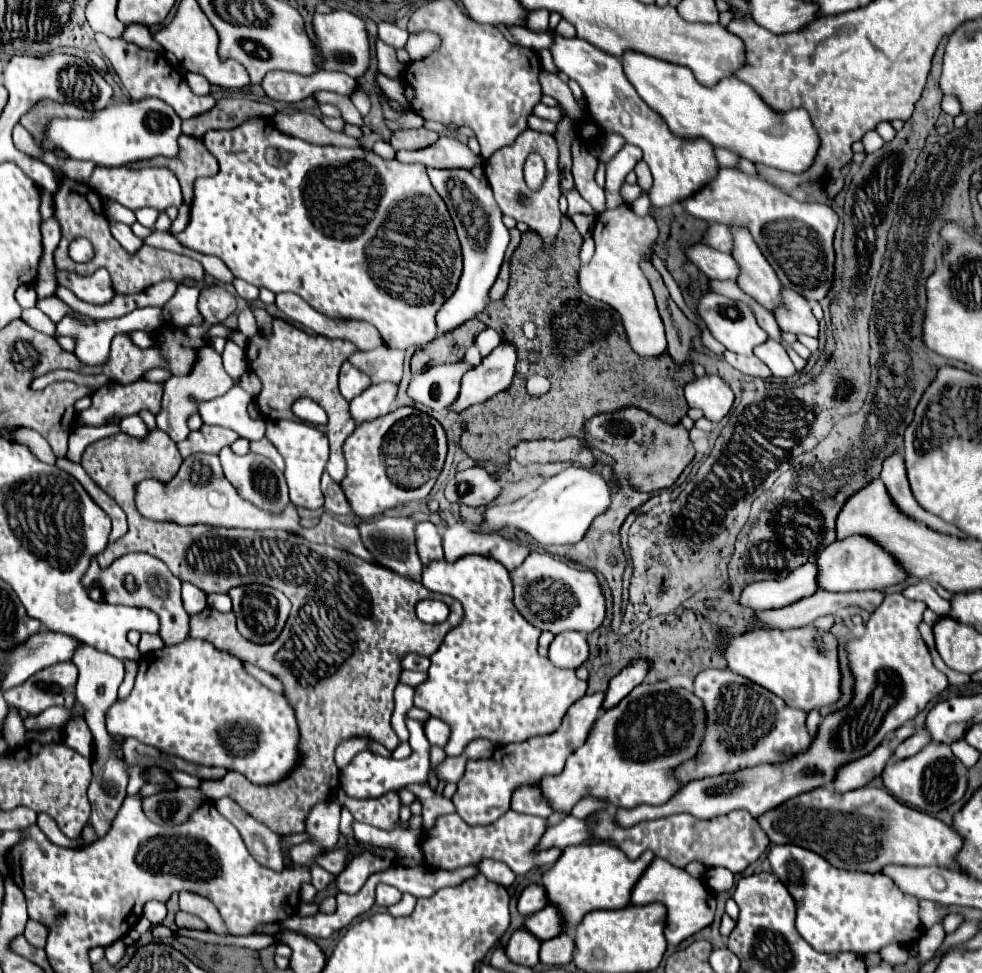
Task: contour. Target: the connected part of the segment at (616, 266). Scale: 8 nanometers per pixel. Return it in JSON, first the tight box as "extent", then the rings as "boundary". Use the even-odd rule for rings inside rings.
{"extent":[579,205,667,357],"boundary":[[[629,205],[617,207],[613,211],[603,211],[597,215],[595,227],[593,227],[593,239],[595,239],[595,255],[589,265],[581,267],[579,271],[579,287],[589,297],[595,297],[597,301],[603,301],[621,315],[623,327],[629,339],[629,345],[637,355],[641,357],[657,357],[667,351],[665,343],[665,331],[661,317],[657,313],[655,297],[649,287],[649,281],[645,279],[639,259],[649,255],[651,251],[651,239],[657,239],[657,223],[651,215],[637,217]]]}

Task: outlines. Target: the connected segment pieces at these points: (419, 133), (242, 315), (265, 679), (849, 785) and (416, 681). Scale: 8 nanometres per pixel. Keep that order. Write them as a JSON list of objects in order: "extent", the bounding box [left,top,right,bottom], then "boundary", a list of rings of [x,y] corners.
[{"extent":[389,127,439,149],"boundary":[[[421,127],[421,129],[409,129],[409,131],[395,131],[389,143],[395,149],[423,149],[433,145],[437,139],[439,135],[435,131]]]},{"extent":[238,308,257,339],"boundary":[[[247,308],[239,313],[238,329],[245,336],[248,336],[248,339],[252,338],[257,333],[257,324],[250,308]]]},{"extent":[244,663,283,693],"boundary":[[[245,663],[244,666],[246,671],[250,675],[252,675],[256,680],[258,680],[264,686],[268,687],[270,690],[280,693],[283,692],[282,683],[277,678],[273,677],[271,674],[249,663]]]},{"extent":[833,741,893,793],"boundary":[[[883,741],[869,755],[855,759],[853,763],[847,763],[847,767],[841,767],[841,771],[837,771],[837,779],[833,779],[833,789],[837,793],[845,793],[857,787],[865,787],[873,777],[881,775],[887,761],[891,759],[891,753],[893,747],[889,745],[889,741]]]},{"extent":[399,670,427,687],"boundary":[[[403,670],[400,674],[399,681],[412,687],[417,687],[427,678],[427,672],[415,672]]]}]

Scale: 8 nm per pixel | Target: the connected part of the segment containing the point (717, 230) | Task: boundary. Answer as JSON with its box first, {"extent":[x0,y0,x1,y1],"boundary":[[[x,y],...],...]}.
{"extent":[703,223,731,253],"boundary":[[[717,223],[717,225],[709,225],[709,229],[705,231],[703,235],[703,243],[717,249],[717,251],[723,251],[723,253],[729,253],[731,251],[731,233],[725,225]]]}

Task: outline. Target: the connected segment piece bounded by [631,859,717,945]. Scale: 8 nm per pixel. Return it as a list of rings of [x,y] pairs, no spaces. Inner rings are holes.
[[[655,859],[647,871],[641,875],[637,885],[631,893],[631,905],[649,905],[649,903],[663,903],[667,907],[667,923],[665,923],[665,939],[669,945],[679,945],[687,937],[695,935],[703,927],[711,925],[715,915],[717,901],[714,894],[705,889],[705,885],[691,877],[687,871],[673,867],[665,859]]]

